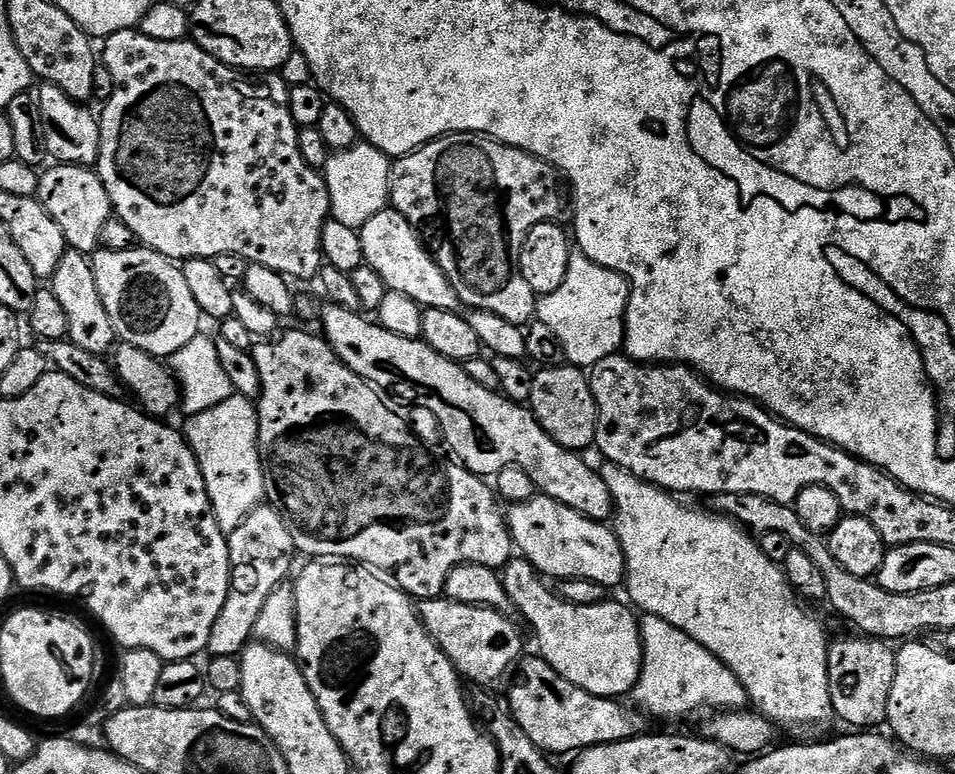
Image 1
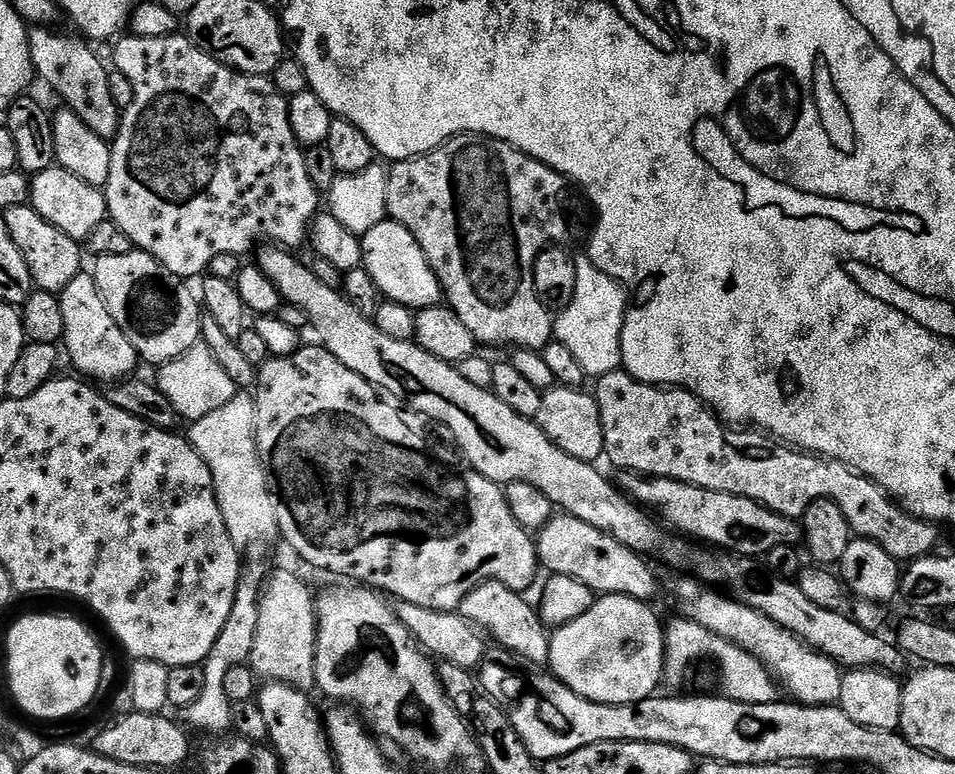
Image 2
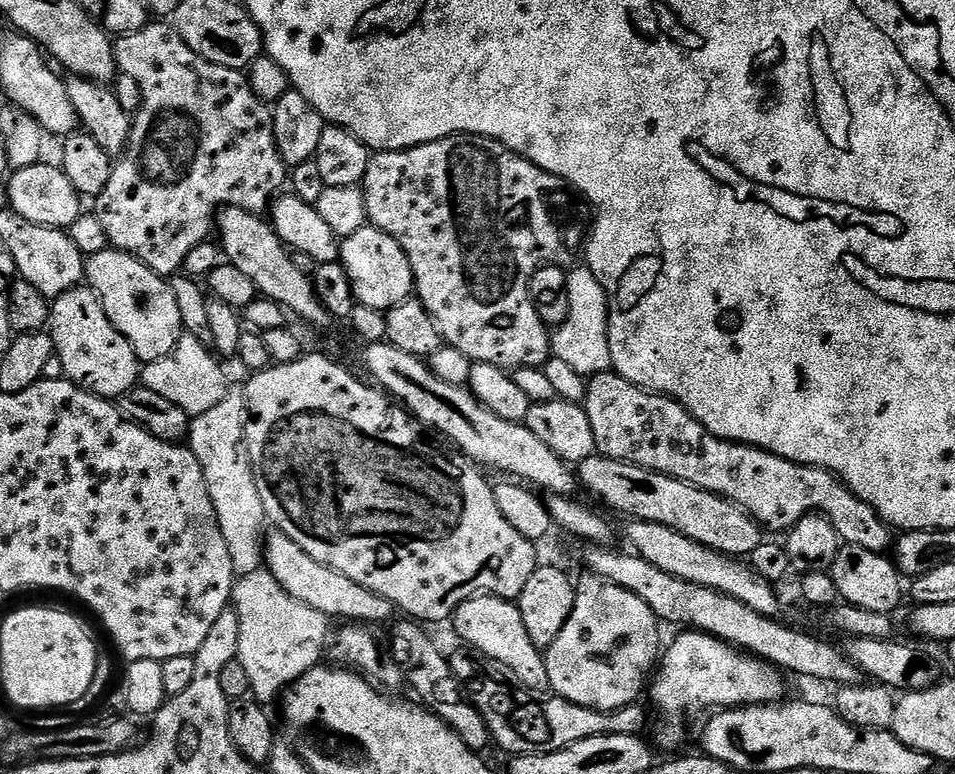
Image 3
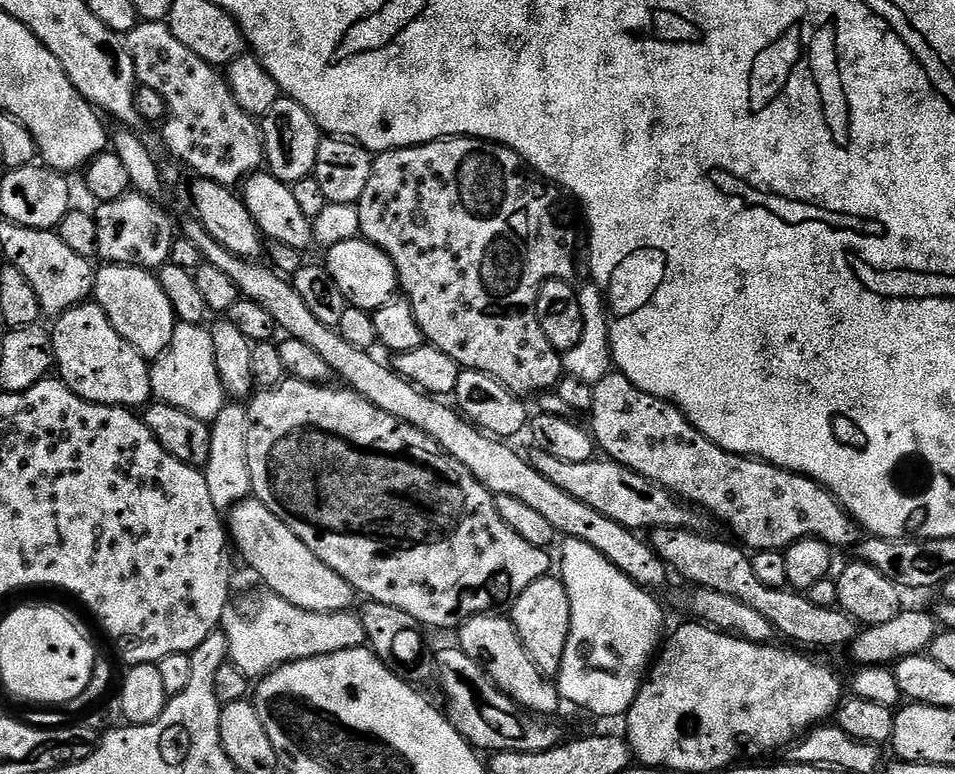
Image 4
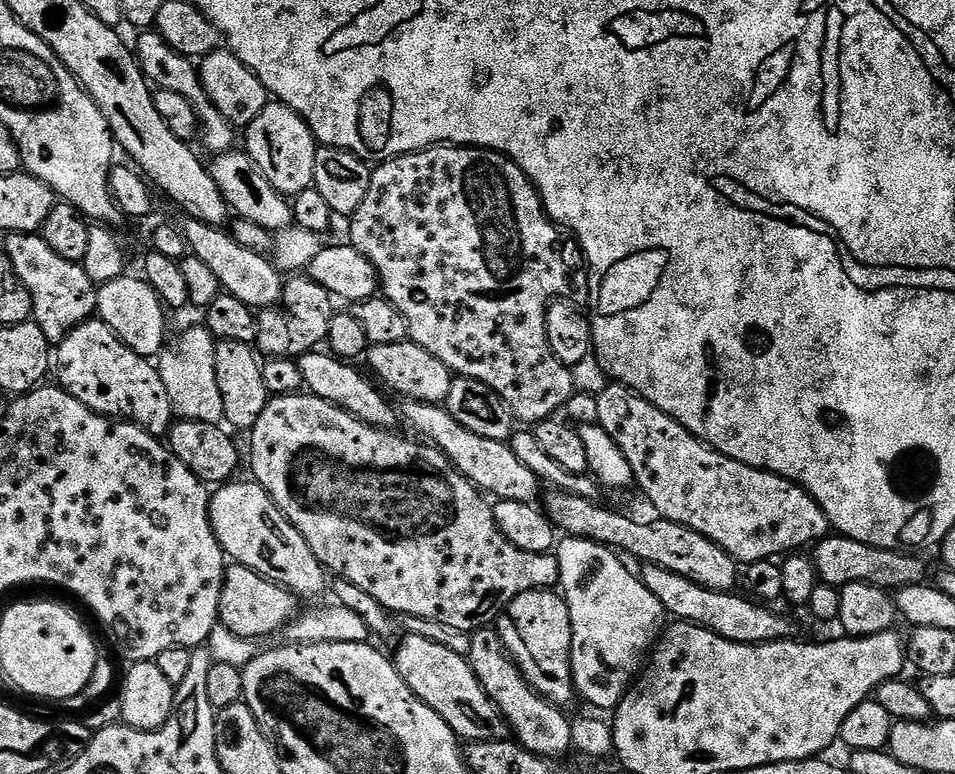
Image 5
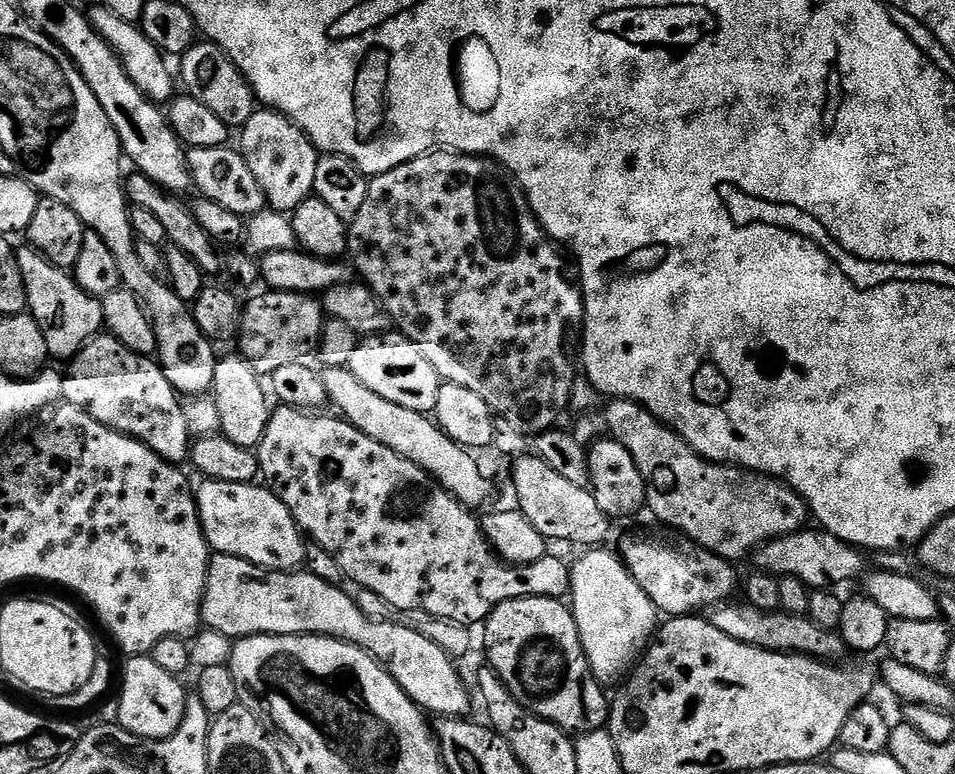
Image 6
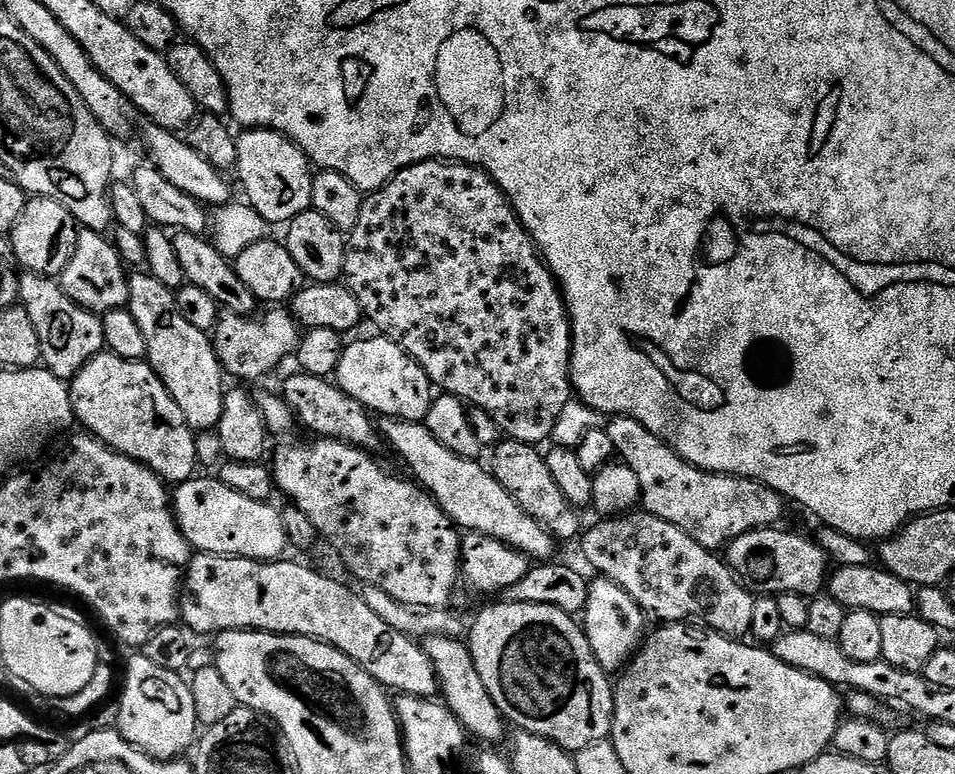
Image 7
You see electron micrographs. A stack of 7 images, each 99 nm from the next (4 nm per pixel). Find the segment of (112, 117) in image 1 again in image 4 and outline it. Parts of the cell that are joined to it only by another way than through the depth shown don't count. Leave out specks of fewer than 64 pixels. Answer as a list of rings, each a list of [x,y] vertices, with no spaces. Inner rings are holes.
[[[164,22],[137,23],[135,30],[127,33],[126,43],[137,81],[156,90],[165,102],[164,144],[174,159],[193,168],[197,177],[229,186],[261,171],[265,163],[261,125],[257,117],[238,106],[225,73],[217,65],[207,64],[194,50],[182,46]],[[129,190],[114,202],[100,204],[94,215],[98,226],[97,257],[104,264],[128,264],[131,268],[155,270],[169,263],[178,235],[178,224],[156,200]]]

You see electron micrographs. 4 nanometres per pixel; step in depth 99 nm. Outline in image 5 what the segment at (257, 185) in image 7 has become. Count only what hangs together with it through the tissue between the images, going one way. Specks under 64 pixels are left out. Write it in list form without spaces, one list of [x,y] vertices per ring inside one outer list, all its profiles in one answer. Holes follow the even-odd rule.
[[[269,102],[266,110],[262,110],[262,114],[258,114],[258,118],[248,124],[242,136],[242,144],[249,158],[258,166],[258,170],[262,170],[270,186],[274,186],[274,190],[294,198],[302,194],[302,190],[313,187],[314,158],[318,141],[308,123],[285,104]]]

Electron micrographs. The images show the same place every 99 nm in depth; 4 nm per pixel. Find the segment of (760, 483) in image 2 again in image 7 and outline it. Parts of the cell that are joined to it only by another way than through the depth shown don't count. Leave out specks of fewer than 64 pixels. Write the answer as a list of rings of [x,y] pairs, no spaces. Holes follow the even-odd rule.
[[[613,416],[606,427],[616,447],[616,456],[634,470],[641,487],[643,511],[654,514],[678,530],[686,530],[694,542],[713,550],[727,549],[734,538],[750,530],[781,523],[785,501],[772,488],[745,476],[707,472],[686,462],[658,434],[650,434],[642,422],[629,416]]]

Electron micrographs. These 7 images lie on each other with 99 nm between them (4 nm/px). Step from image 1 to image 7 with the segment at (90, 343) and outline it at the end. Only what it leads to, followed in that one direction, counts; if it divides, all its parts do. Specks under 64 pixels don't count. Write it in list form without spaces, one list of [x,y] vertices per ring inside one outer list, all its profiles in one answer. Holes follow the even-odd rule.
[[[107,350],[100,352],[70,382],[72,394],[72,414],[83,431],[94,435],[106,446],[121,452],[126,458],[144,464],[153,474],[159,476],[165,485],[185,484],[197,475],[196,458],[197,433],[189,428],[178,402],[166,390],[162,378],[144,360],[127,360],[118,358]]]

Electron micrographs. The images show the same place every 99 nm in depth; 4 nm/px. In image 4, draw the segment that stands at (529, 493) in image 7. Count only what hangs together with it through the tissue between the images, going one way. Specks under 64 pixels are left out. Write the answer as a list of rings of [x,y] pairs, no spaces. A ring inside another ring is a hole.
[[[653,528],[650,532],[650,543],[652,549],[660,555],[660,559],[668,565],[673,573],[676,572],[684,580],[689,580],[689,585],[697,588],[709,588],[718,590],[718,594],[730,594],[730,598],[738,598],[738,602],[746,602],[746,606],[751,606],[770,622],[773,633],[785,636],[788,641],[796,646],[808,648],[840,648],[851,645],[858,635],[858,625],[851,616],[841,612],[839,607],[827,608],[826,606],[814,606],[814,602],[808,599],[807,595],[787,587],[771,588],[762,586],[758,582],[758,577],[754,574],[752,556],[739,543],[731,542],[727,544],[724,540],[715,540],[712,536],[703,536],[705,533],[700,530],[690,528]]]

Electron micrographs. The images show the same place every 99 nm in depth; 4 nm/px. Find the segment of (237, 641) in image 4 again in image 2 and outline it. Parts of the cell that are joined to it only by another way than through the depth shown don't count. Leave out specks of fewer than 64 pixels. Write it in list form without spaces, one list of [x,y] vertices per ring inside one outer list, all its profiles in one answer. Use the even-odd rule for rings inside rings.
[[[290,570],[271,571],[270,577],[261,587],[257,603],[257,621],[248,664],[255,675],[281,684],[291,684],[293,688],[307,689],[313,683],[313,654],[316,649],[316,614],[314,596],[307,586]]]

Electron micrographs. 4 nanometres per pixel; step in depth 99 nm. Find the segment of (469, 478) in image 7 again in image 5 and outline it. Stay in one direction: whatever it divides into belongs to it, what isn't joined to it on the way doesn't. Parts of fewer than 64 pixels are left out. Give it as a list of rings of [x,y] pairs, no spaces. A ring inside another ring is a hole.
[[[313,350],[305,354],[305,356],[299,357],[298,360],[300,366],[300,378],[303,387],[307,389],[309,393],[318,398],[322,398],[326,402],[331,404],[337,404],[342,410],[346,410],[354,418],[358,418],[362,422],[366,422],[371,428],[386,428],[389,430],[395,429],[398,424],[398,412],[397,409],[376,390],[377,385],[373,383],[367,375],[362,376],[349,361],[339,360],[337,356],[333,356],[324,350]]]

